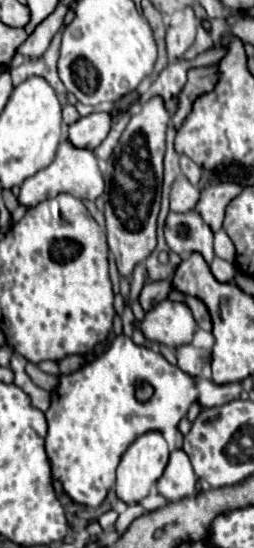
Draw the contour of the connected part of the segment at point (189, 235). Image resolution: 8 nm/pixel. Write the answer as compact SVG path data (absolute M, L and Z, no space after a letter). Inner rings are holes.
M170 212L164 224L164 238L172 252L186 258L190 252L200 252L210 264L214 258L212 230L196 212Z

